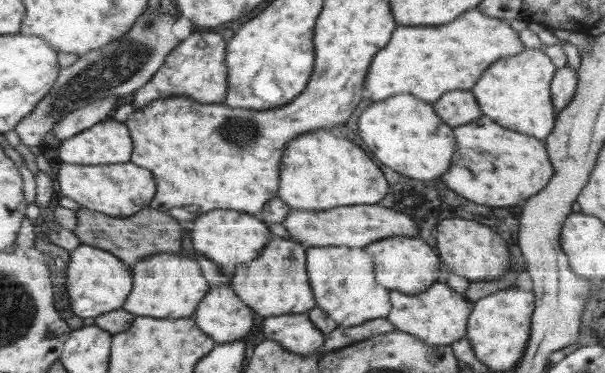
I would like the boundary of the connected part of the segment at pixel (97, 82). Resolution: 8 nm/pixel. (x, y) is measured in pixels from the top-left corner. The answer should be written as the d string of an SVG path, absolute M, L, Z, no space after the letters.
M142 16L132 32L127 33L120 40L104 46L104 48L92 50L92 52L83 55L70 68L63 69L51 92L16 128L22 144L27 147L42 147L43 140L54 132L56 126L68 114L81 110L91 103L100 101L102 98L134 95L148 82L151 82L153 77L165 66L170 54L182 43L173 33L173 24L177 22L177 19L178 17L153 17L153 28L159 26L161 32L145 32L147 20L145 20L145 16Z

